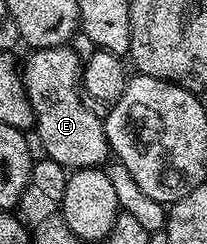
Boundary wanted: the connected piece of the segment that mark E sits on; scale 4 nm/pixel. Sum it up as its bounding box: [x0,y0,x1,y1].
[20,45,112,169]

